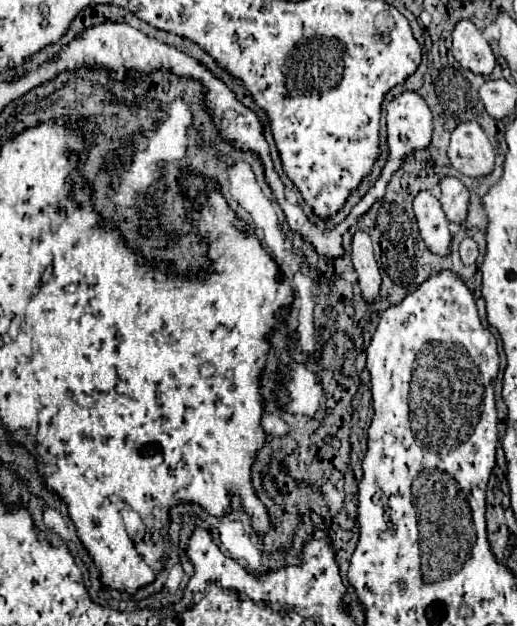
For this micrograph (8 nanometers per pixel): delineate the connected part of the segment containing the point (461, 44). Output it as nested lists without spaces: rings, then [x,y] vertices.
[[[461,20],[453,30],[453,56],[473,74],[489,76],[495,68],[495,56],[473,22]]]

